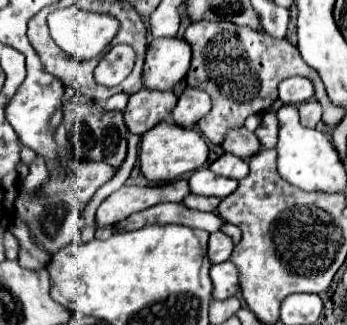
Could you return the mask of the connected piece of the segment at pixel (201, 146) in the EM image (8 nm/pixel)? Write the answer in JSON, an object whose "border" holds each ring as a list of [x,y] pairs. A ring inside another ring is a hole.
{"border":[[[159,122],[155,128],[141,136],[141,172],[149,182],[165,184],[175,178],[181,178],[193,170],[199,170],[207,162],[207,142],[195,128],[181,128],[171,122]]]}

